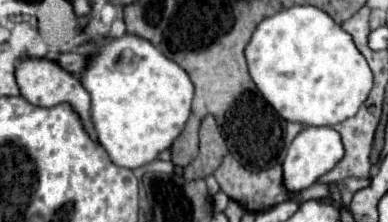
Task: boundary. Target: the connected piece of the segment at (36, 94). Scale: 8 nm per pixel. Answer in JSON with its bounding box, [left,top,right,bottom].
[16,57,96,141]

